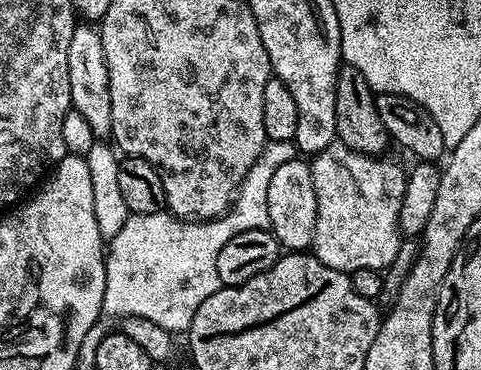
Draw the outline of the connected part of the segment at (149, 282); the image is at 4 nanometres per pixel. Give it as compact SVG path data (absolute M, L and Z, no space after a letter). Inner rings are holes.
M269 140L265 149L259 154L255 166L247 170L247 178L237 187L237 195L233 197L229 211L216 220L183 220L168 210L155 214L131 214L127 222L123 222L123 230L108 241L105 254L105 293L103 294L102 313L106 317L114 316L117 322L126 316L147 318L147 322L155 322L155 326L163 326L163 330L174 334L184 333L195 318L195 310L222 288L219 278L219 250L235 238L235 234L243 234L256 228L268 229L267 189L275 170L283 166L283 162L295 159L295 144L292 140Z

